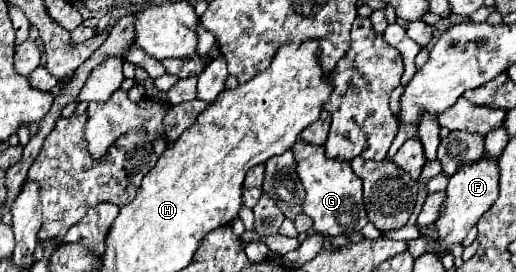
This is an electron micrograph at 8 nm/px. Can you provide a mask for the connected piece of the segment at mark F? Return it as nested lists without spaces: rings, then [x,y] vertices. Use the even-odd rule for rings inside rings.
[[[488,155],[480,157],[478,161],[474,161],[474,165],[462,167],[458,173],[454,173],[450,177],[450,183],[446,187],[448,199],[446,199],[446,205],[442,207],[442,217],[438,217],[438,221],[436,221],[438,233],[442,235],[436,241],[440,247],[448,249],[448,245],[452,245],[452,243],[462,243],[466,233],[494,205],[494,201],[498,199],[498,177],[500,177],[498,161],[490,159]]]

